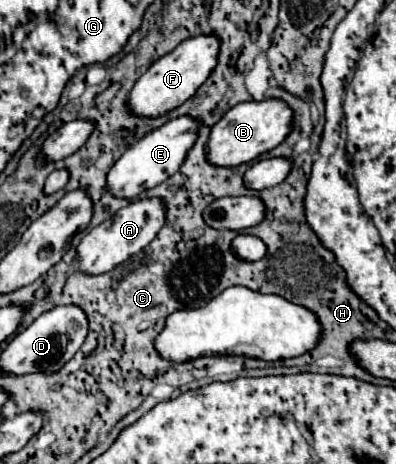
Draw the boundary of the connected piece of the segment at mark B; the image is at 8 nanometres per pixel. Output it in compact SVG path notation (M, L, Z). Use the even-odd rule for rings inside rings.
M264 98L260 102L250 100L228 110L222 120L212 128L208 160L216 166L240 166L252 162L264 152L276 148L294 128L294 110L278 98Z

